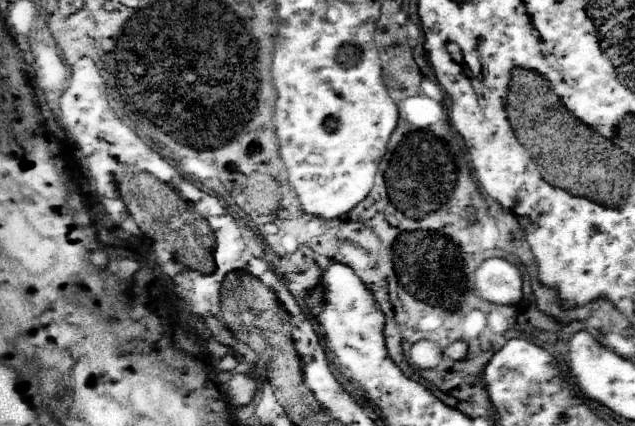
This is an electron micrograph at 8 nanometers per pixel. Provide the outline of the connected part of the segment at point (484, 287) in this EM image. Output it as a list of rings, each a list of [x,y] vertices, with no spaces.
[[[489,258],[477,268],[475,290],[493,304],[519,304],[523,300],[523,278],[513,262]]]

